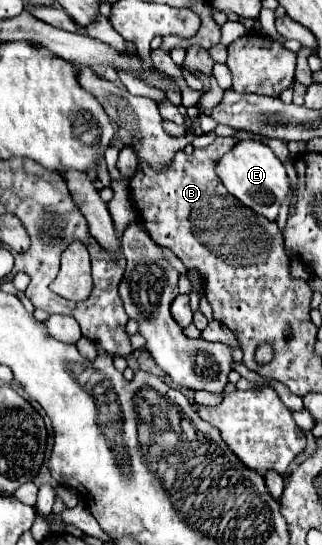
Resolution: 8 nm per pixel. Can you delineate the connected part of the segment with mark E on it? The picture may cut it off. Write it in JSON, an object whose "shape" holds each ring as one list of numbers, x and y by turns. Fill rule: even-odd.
{"shape":[[250,139,238,141,236,147,218,161,216,173,222,179,224,187,238,201,242,201,246,207,254,209,258,215,264,215,266,219,276,221,280,205,290,191,290,183,288,183,288,175,286,175,282,161,272,153,272,149,268,145,264,145,260,141,250,141]]}

